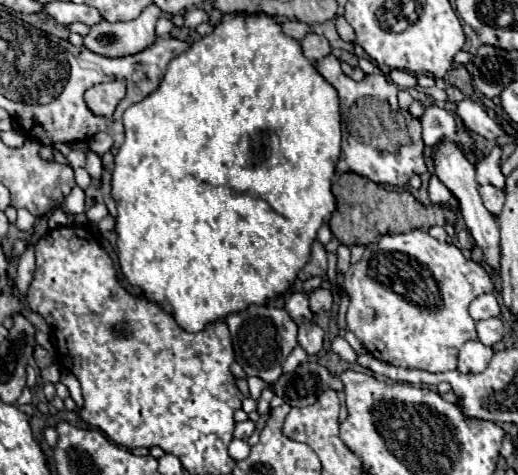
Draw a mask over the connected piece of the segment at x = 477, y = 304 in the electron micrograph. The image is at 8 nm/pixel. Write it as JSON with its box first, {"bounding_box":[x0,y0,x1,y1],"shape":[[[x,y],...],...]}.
{"bounding_box":[469,294,499,320],"shape":[[[495,294],[477,296],[469,306],[469,314],[473,320],[487,320],[487,318],[499,316],[499,304],[497,304]]]}

